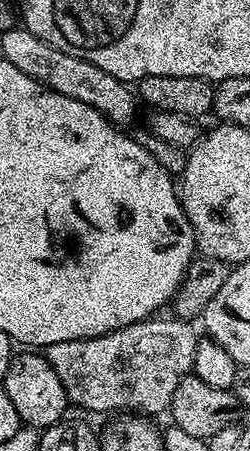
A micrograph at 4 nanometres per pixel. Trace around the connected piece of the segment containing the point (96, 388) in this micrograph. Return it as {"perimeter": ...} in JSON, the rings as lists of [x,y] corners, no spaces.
{"perimeter":[[[178,318],[159,319],[139,320],[135,324],[93,338],[50,344],[45,355],[49,366],[57,370],[57,378],[61,378],[61,386],[65,386],[68,401],[74,407],[76,404],[87,412],[113,412],[117,408],[123,408],[119,410],[134,410],[139,414],[166,413],[171,407],[173,390],[177,390],[177,386],[185,377],[192,375],[200,337],[195,336],[194,323]]]}

